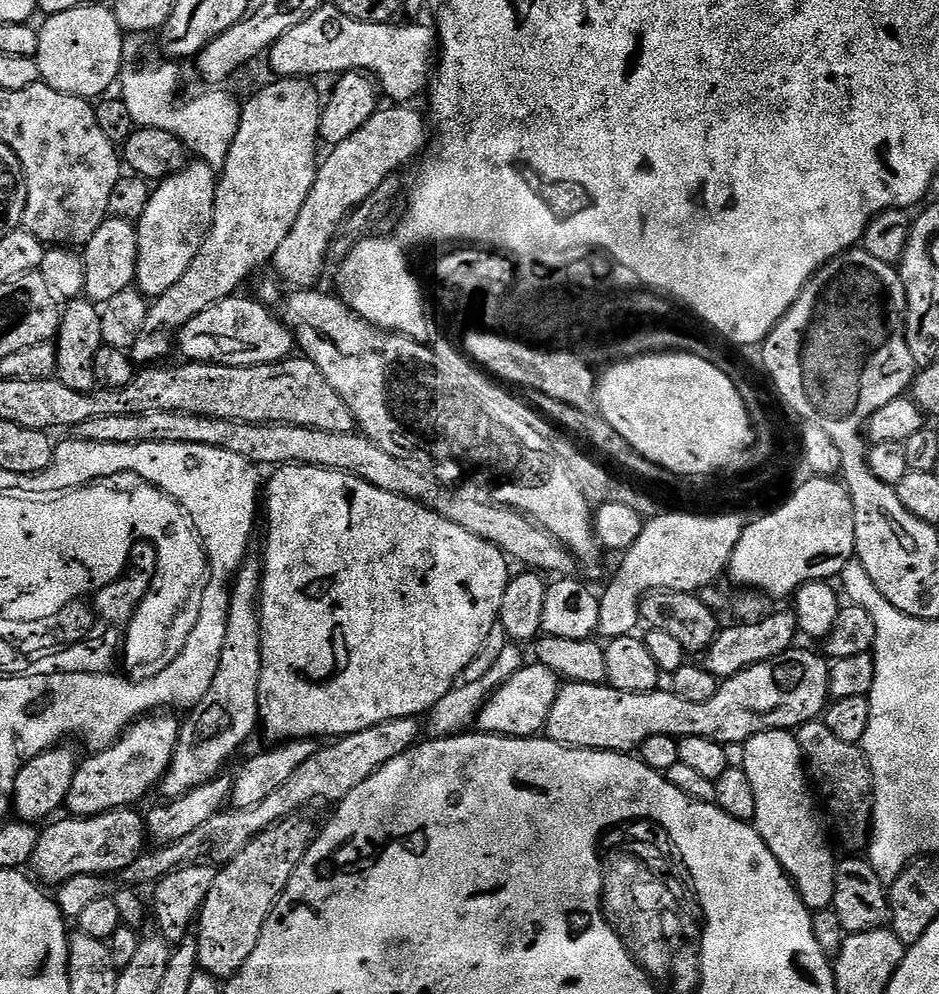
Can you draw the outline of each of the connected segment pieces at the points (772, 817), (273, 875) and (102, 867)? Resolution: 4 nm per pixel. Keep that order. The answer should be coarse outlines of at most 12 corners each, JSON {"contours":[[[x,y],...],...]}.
{"contours":[[[754,734],[756,833],[804,905],[831,908],[838,860],[799,742]],[[304,814],[255,836],[210,886],[199,967],[231,978],[318,835]],[[135,807],[57,819],[30,861],[51,886],[123,874],[150,840]]]}

